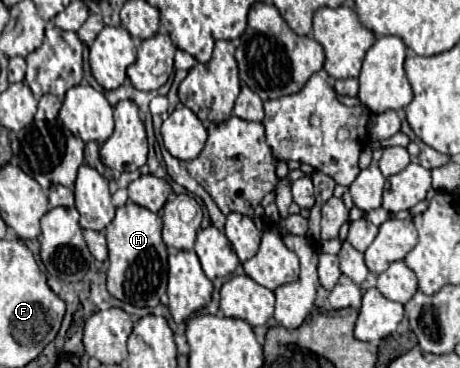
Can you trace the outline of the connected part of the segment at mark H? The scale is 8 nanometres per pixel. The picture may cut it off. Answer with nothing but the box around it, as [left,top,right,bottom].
[107,202,167,308]

